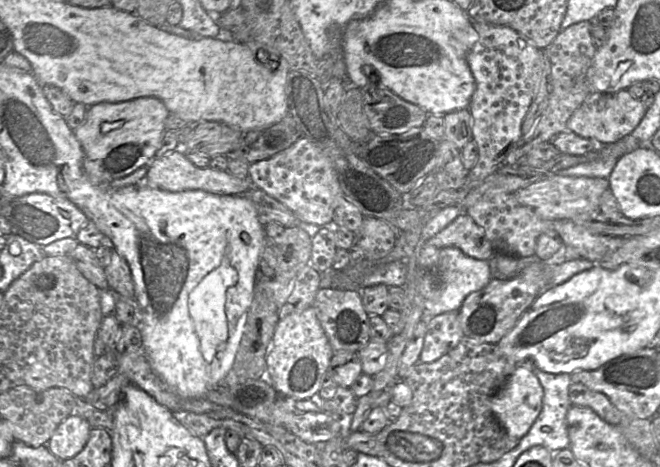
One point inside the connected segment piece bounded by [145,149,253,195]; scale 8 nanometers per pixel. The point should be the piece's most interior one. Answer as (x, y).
(173, 172)

